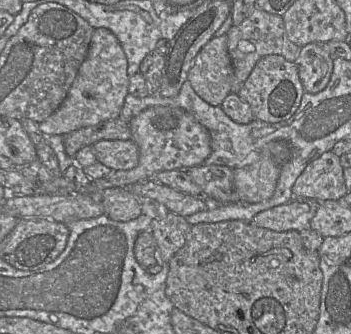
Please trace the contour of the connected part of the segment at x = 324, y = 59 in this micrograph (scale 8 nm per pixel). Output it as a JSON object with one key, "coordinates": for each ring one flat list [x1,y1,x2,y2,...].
{"coordinates":[[326,42,302,46,295,63,305,91,315,94,327,86,333,71,333,59]]}

